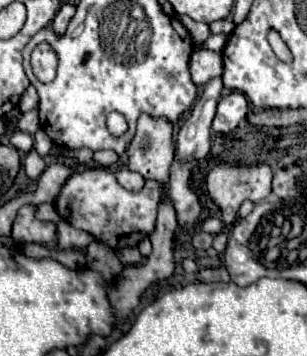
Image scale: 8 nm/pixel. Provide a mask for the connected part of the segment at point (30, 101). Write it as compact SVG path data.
M26 90L24 96L22 96L22 100L20 100L20 112L22 114L24 112L30 112L36 106L38 106L38 94L36 94L36 90Z

